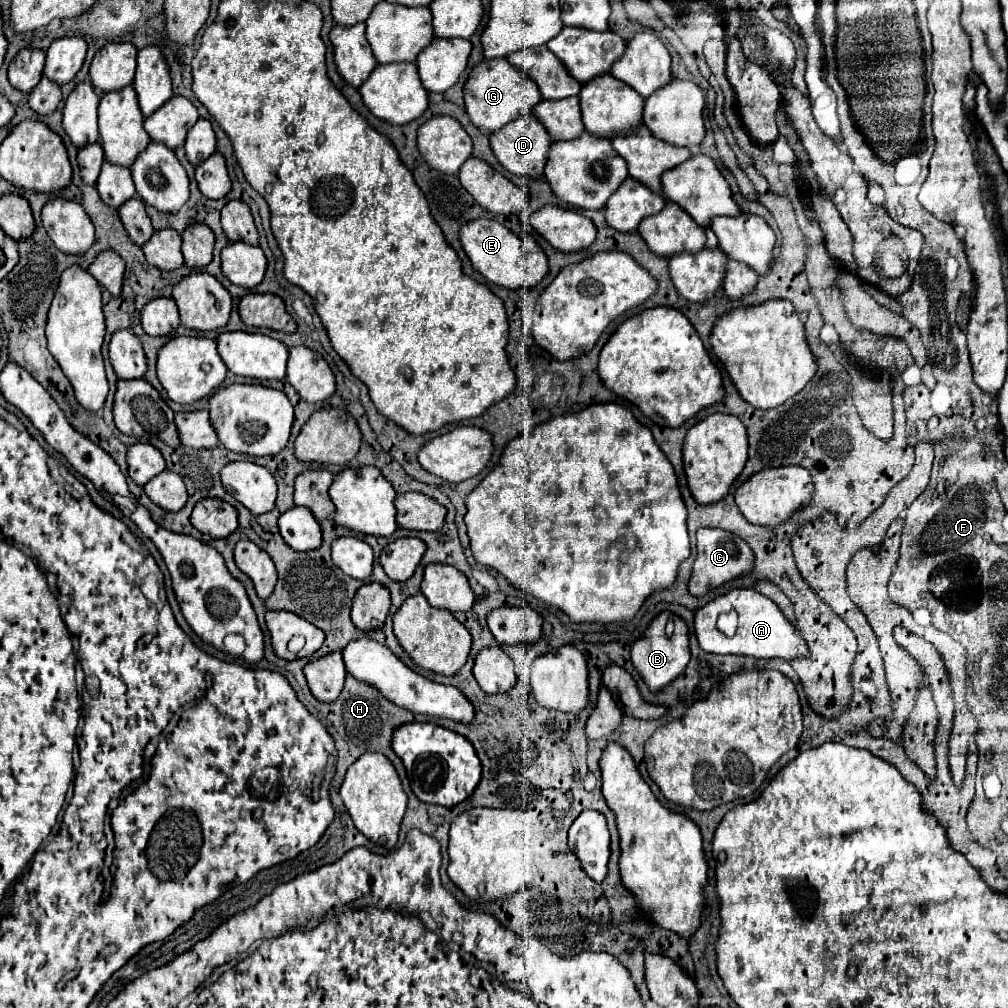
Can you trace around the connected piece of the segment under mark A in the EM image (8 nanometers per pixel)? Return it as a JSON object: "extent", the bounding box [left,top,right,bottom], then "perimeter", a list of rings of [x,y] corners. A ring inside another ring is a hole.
{"extent":[695,587,809,661],"perimeter":[[[753,587],[731,589],[729,593],[719,595],[719,597],[711,599],[709,603],[705,603],[703,607],[699,607],[695,611],[695,637],[697,637],[699,647],[703,651],[717,653],[717,655],[751,655],[757,659],[781,657],[787,661],[793,661],[795,657],[809,655],[805,641],[793,629],[793,625],[783,617],[783,613],[775,607],[775,603],[769,597],[755,591]],[[731,609],[735,609],[739,613],[739,627],[733,637],[727,637],[717,629],[715,623],[717,623],[719,613],[731,611]]]}

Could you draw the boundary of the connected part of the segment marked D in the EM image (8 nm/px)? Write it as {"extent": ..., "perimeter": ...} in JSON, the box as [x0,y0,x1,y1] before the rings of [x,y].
{"extent":[489,113,551,179],"perimeter":[[[533,113],[521,115],[521,119],[513,119],[513,123],[507,123],[505,127],[501,127],[501,131],[495,131],[493,135],[489,135],[489,141],[495,157],[507,171],[513,171],[517,175],[527,175],[533,179],[543,175],[547,151],[551,147],[551,137],[545,131],[545,127],[535,119]]]}

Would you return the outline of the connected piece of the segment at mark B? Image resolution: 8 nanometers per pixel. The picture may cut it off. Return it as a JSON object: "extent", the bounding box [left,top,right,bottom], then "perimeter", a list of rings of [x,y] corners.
{"extent":[631,611,691,691],"perimeter":[[[663,611],[657,619],[653,619],[645,631],[643,637],[639,637],[633,645],[631,645],[631,663],[637,669],[637,673],[643,677],[643,681],[647,683],[647,687],[651,691],[659,691],[665,685],[669,685],[673,679],[677,679],[679,673],[683,673],[685,665],[691,659],[689,653],[689,633],[687,633],[687,625],[681,617],[673,617],[675,619],[675,633],[673,637],[665,635],[665,621],[667,621],[667,611]]]}

